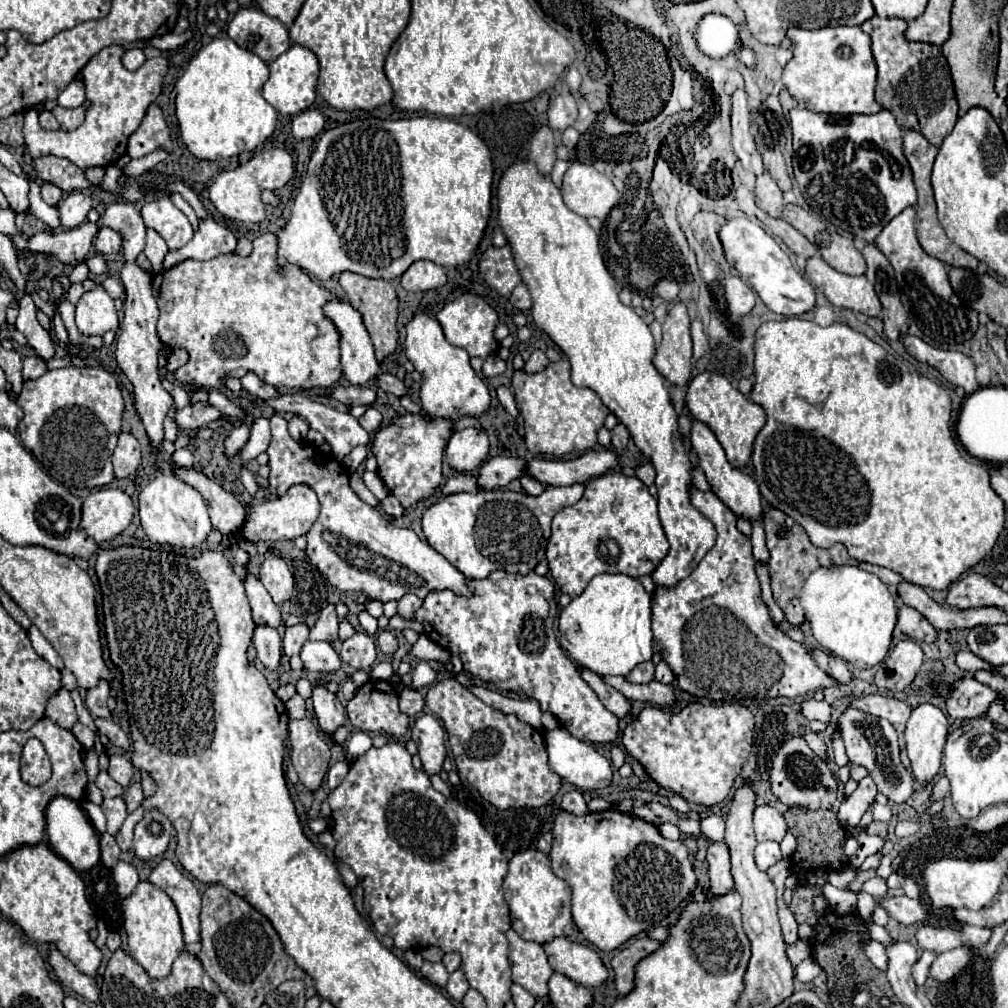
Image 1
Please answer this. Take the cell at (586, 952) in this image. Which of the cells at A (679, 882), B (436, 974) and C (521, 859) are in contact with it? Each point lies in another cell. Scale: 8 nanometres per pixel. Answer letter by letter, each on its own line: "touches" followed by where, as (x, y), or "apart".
A: touches (592, 946)
B: apart
C: touches (555, 938)

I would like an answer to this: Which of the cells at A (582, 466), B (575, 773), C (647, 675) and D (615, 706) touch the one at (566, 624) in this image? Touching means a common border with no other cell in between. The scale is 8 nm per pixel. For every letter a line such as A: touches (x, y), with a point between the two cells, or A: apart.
A: apart
B: apart
C: touches (637, 664)
D: touches (591, 670)

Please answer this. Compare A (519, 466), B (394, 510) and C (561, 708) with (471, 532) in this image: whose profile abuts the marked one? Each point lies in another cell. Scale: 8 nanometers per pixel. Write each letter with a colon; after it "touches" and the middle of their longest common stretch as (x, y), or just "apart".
A: touches (493, 489)
B: apart
C: touches (500, 570)

